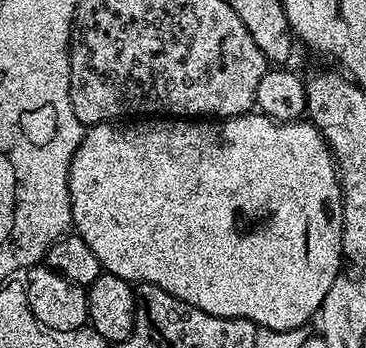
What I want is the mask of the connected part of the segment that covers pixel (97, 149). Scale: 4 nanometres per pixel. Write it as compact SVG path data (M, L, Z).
M249 114L246 116L230 116L227 118L140 118L135 122L105 122L103 124L93 124L85 131L84 140L78 146L78 150L72 159L70 166L70 178L68 179L70 186L70 200L72 202L72 222L74 225L75 235L80 236L86 246L90 246L90 250L94 250L94 254L98 254L98 262L101 269L110 274L114 274L118 278L131 282L133 285L153 284L162 290L166 290L170 294L174 294L174 298L182 298L186 302L190 302L194 306L198 306L198 310L206 310L206 314L214 314L222 318L246 318L251 320L257 328L269 328L270 330L294 330L295 328L305 327L309 322L308 319L315 317L322 306L322 298L326 298L326 290L330 290L330 286L334 286L337 276L341 275L342 261L344 260L344 251L342 250L342 218L344 217L344 195L340 189L340 177L336 167L336 158L332 155L332 151L328 149L328 143L322 138L322 134L307 119L290 120L281 122L272 120L269 116L263 114Z

